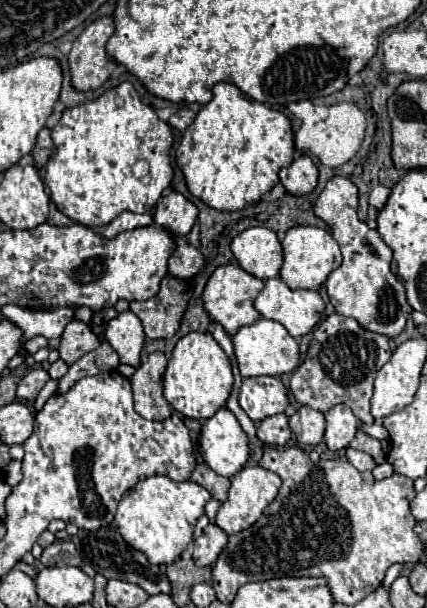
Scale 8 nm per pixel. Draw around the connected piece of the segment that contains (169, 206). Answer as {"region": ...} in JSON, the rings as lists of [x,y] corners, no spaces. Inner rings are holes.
{"region":[[[171,191],[169,195],[161,197],[155,207],[155,223],[169,229],[173,235],[181,237],[191,231],[199,215],[199,209],[193,201],[183,197],[177,191]]]}

